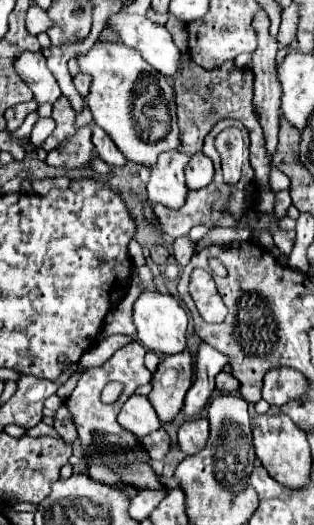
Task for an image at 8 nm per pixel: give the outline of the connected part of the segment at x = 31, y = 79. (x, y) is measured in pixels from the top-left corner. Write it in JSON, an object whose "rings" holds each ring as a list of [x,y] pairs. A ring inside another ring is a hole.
{"rings":[[[26,51],[24,53],[24,65],[16,65],[16,73],[22,77],[22,81],[32,89],[34,101],[38,105],[42,103],[54,103],[60,95],[58,81],[50,73],[46,65],[46,57],[42,51]]]}

